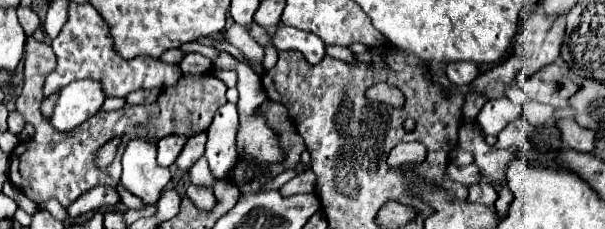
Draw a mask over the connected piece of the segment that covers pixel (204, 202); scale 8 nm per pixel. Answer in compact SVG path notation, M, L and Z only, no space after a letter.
M194 185L188 189L188 197L190 197L200 209L210 209L210 207L214 205L214 199L210 199L208 195L210 195L210 193L208 193L206 189L200 189L200 187L194 187Z

